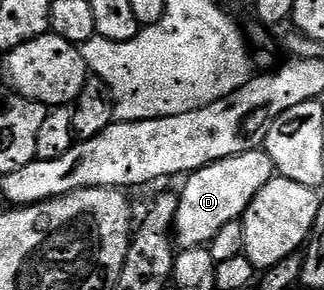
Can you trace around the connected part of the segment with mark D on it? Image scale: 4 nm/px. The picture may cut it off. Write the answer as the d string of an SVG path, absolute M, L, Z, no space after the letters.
M265 149L249 150L237 158L225 158L195 170L185 179L178 194L178 212L173 237L179 247L206 246L224 228L224 224L237 222L245 214L248 204L276 177L272 160Z

